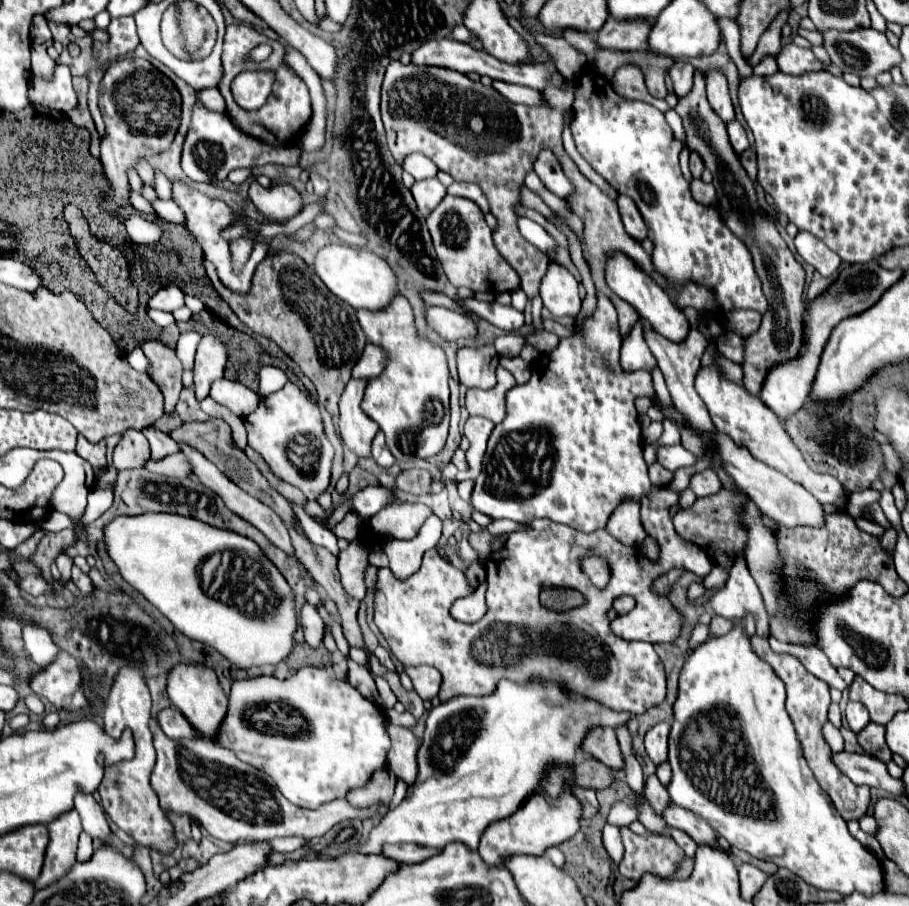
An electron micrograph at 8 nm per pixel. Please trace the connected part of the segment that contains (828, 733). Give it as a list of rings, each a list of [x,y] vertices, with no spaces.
[[[829,720],[824,724],[822,732],[833,753],[839,753],[844,750],[844,740],[840,730],[834,727]]]

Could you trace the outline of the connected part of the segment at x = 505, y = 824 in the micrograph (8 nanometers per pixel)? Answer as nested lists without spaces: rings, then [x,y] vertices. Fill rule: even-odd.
[[[536,791],[528,797],[516,813],[510,817],[490,823],[480,839],[480,857],[492,865],[504,865],[512,855],[544,855],[548,847],[556,847],[562,841],[570,839],[580,829],[580,799],[578,797],[560,797],[560,801],[552,801],[552,797]]]

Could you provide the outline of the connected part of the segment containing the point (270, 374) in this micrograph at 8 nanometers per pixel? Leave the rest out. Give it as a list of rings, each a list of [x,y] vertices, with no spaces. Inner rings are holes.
[[[264,367],[264,369],[260,371],[258,393],[260,393],[262,397],[266,397],[266,395],[282,389],[282,387],[286,385],[286,381],[288,381],[288,375],[286,375],[280,367]]]

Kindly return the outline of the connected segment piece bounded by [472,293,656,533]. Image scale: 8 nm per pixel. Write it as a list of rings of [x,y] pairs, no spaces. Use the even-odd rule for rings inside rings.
[[[598,293],[596,311],[582,319],[578,331],[562,339],[552,353],[534,361],[528,383],[516,385],[506,393],[506,417],[490,435],[482,471],[474,485],[472,505],[476,511],[492,519],[512,519],[518,523],[548,517],[556,523],[592,533],[604,529],[624,499],[640,501],[652,489],[642,459],[642,429],[634,399],[653,396],[656,391],[648,371],[626,373],[620,367],[621,345],[616,309],[608,297]]]

